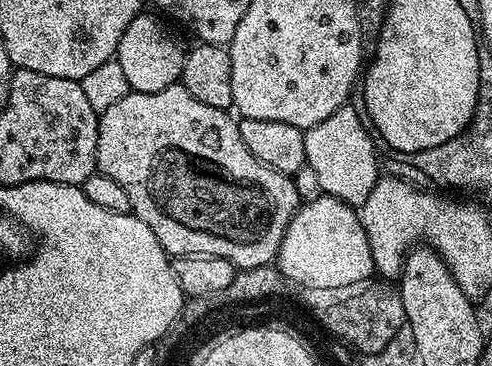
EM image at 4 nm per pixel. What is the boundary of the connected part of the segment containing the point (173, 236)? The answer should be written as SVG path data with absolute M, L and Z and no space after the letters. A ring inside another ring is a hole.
M180 82L167 86L158 92L130 91L115 106L107 106L105 112L100 113L97 125L99 126L99 146L97 147L97 171L107 174L107 178L115 178L119 186L127 193L129 207L132 215L137 216L147 226L151 226L151 234L168 252L170 257L175 256L218 256L231 261L237 269L254 268L255 266L269 266L276 261L277 251L285 237L287 226L291 218L297 212L299 199L297 200L297 188L290 177L271 170L271 166L263 166L247 146L243 146L243 138L239 138L237 120L224 108L215 106L203 106L199 98L191 98L191 94Z

